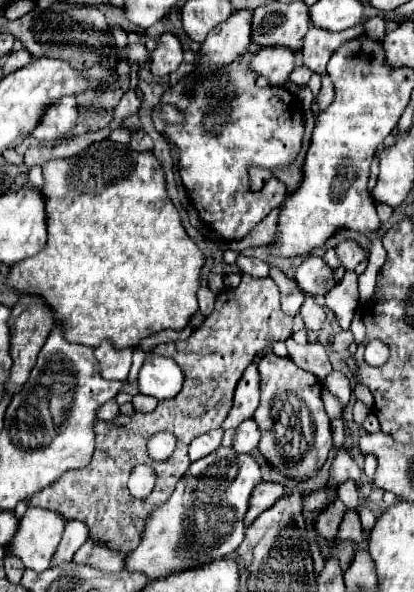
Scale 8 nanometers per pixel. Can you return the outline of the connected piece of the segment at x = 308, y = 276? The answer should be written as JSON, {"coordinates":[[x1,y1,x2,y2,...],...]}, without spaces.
{"coordinates":[[308,256,294,274,300,288,310,296,324,296,334,288,334,270,318,256]]}

